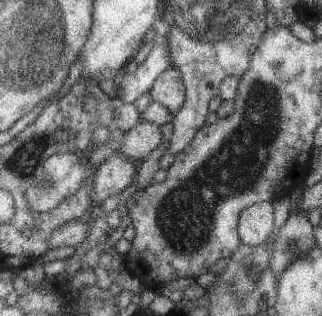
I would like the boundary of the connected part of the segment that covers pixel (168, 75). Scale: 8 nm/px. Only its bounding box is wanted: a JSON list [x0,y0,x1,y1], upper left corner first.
[149,67,185,115]

